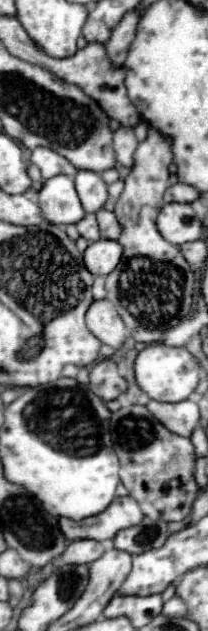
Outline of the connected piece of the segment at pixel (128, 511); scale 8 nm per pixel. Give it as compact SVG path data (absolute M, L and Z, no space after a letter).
M117 497L101 515L93 515L81 521L61 519L61 531L65 531L65 537L69 541L75 541L75 539L109 541L119 531L141 523L143 517L145 515L141 513L133 497Z

